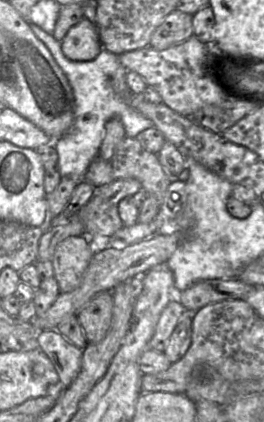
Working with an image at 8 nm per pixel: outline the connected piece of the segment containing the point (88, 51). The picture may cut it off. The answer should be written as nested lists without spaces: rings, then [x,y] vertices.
[[[84,17],[61,41],[62,52],[71,61],[91,61],[102,48],[96,25]]]

